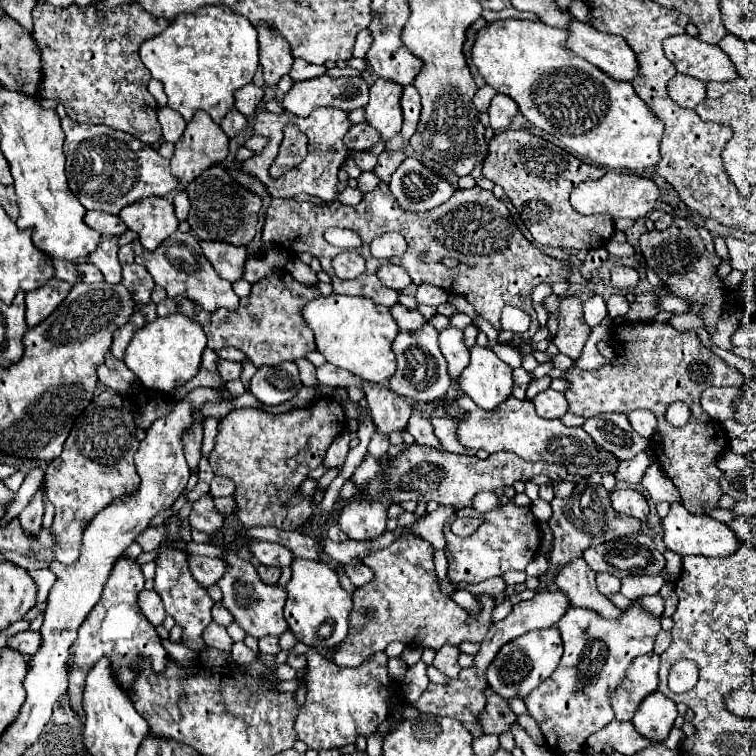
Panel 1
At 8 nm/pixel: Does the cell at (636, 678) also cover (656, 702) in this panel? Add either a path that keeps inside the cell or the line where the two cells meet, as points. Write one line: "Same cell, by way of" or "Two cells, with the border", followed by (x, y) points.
Two cells, with the border (632, 721), (633, 717), (635, 716), (637, 707), (641, 704), (641, 701), (644, 701), (645, 697), (648, 697), (651, 693), (657, 692), (658, 690)

